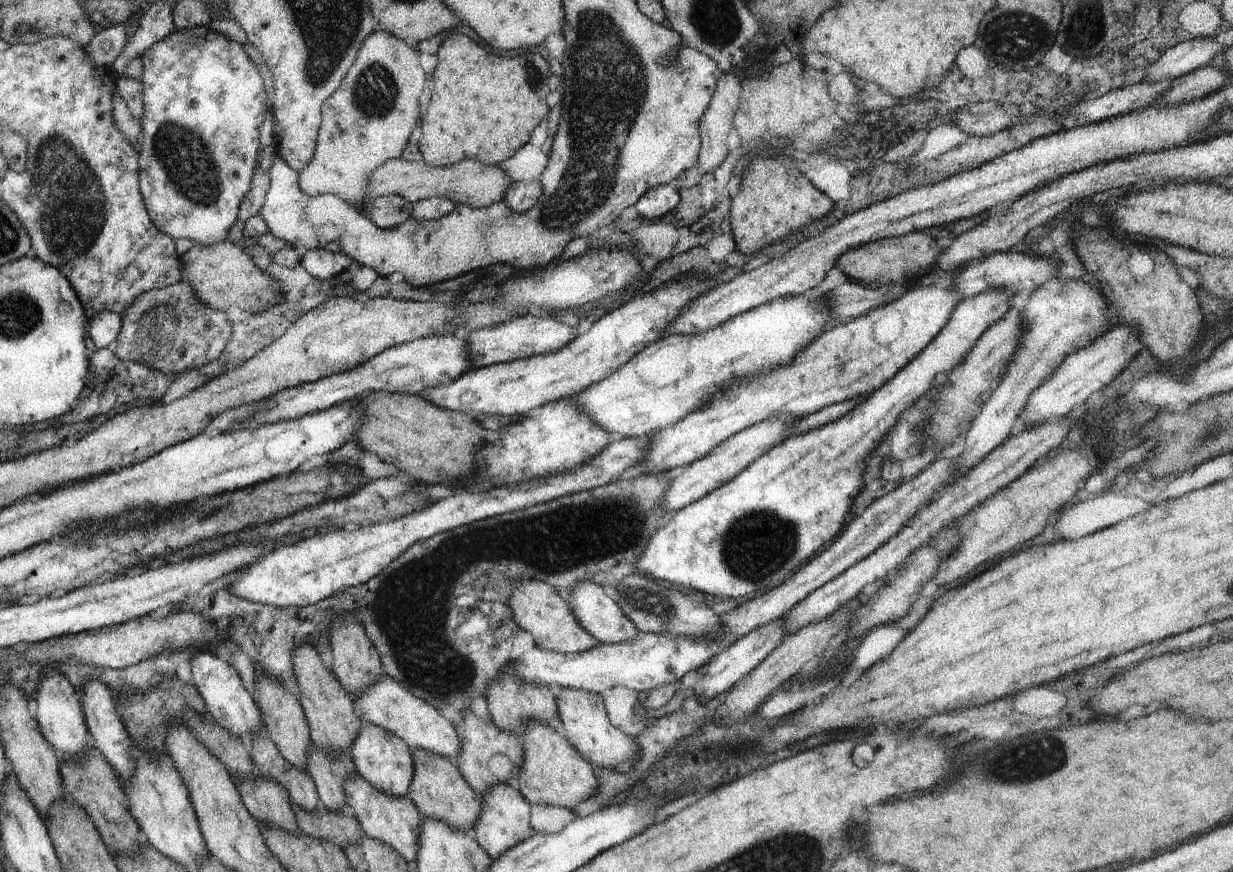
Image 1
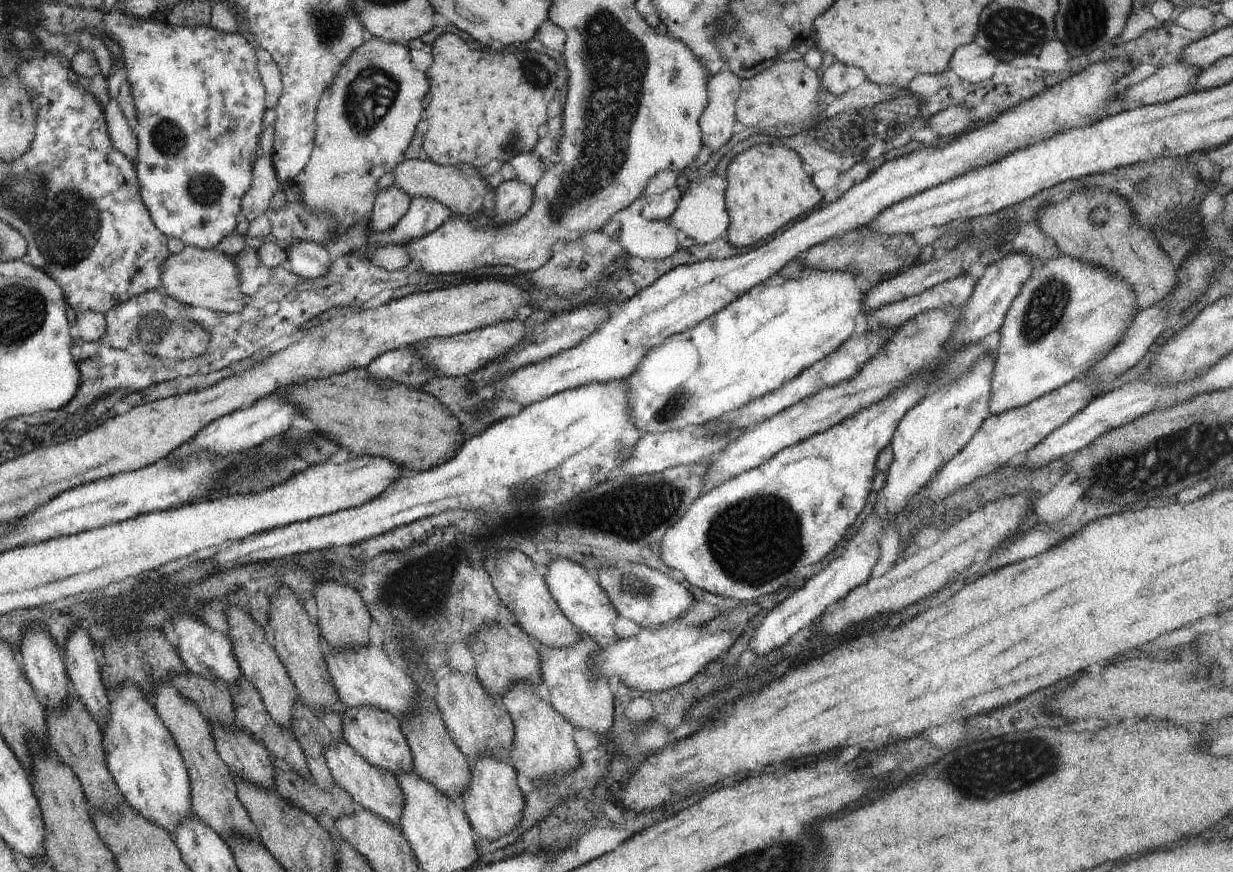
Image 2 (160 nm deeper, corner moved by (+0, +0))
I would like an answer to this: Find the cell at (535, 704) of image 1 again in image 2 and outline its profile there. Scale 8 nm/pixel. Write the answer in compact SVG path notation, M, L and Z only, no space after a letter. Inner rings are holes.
M498 623L484 625L483 629L476 630L468 638L467 645L475 660L475 676L489 695L496 692L502 695L510 685L515 685L516 681L536 686L543 681L540 674L539 653L530 644L528 634L518 624L510 623L506 627Z

